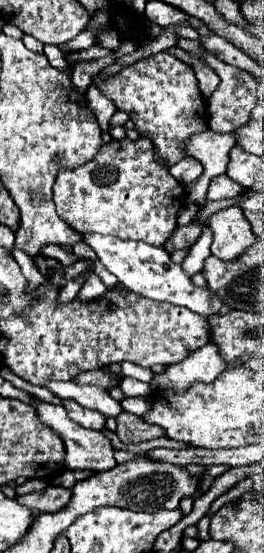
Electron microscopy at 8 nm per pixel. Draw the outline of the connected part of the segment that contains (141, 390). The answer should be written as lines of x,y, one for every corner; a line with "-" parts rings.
123,378
121,386
125,396
149,396
151,394
151,388
145,384
145,382
139,382
135,378

